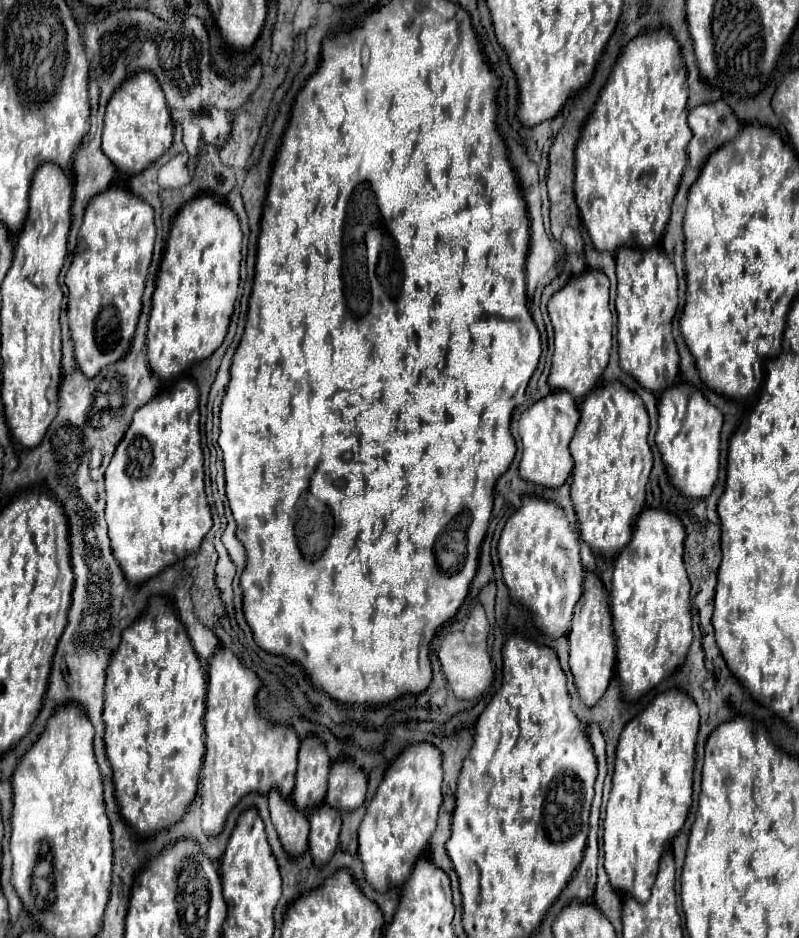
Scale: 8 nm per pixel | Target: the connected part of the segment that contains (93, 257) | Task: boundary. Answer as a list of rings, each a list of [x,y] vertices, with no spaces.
[[[111,186],[105,192],[91,198],[85,210],[83,226],[79,230],[77,250],[73,254],[73,262],[65,276],[65,284],[69,288],[67,318],[69,318],[71,338],[75,344],[75,362],[87,378],[93,378],[95,374],[99,374],[103,366],[117,362],[129,350],[131,338],[137,328],[137,318],[141,314],[141,296],[153,254],[153,244],[155,244],[155,224],[153,224],[153,208],[149,202],[141,200],[131,190],[123,190],[119,186]]]

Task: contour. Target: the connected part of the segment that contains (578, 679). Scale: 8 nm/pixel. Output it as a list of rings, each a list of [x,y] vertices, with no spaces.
[[[585,570],[585,576],[583,576],[583,594],[575,606],[573,624],[569,630],[569,646],[571,646],[569,664],[575,676],[575,684],[579,688],[581,700],[585,706],[593,706],[605,694],[609,680],[615,672],[615,634],[613,634],[609,594],[603,582],[597,578],[597,574],[591,570]]]

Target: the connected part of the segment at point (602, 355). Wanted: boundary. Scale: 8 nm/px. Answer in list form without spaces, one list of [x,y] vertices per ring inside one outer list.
[[[585,270],[573,276],[547,304],[549,318],[555,330],[553,366],[549,386],[567,390],[579,404],[593,390],[609,362],[611,352],[611,310],[609,310],[609,278],[601,270]]]

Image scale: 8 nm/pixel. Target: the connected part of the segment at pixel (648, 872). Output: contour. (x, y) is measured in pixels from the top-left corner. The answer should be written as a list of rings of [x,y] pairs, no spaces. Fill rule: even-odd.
[[[670,689],[658,696],[621,732],[615,752],[613,788],[605,816],[605,870],[615,890],[647,902],[663,846],[681,830],[691,806],[697,704],[686,693]]]

